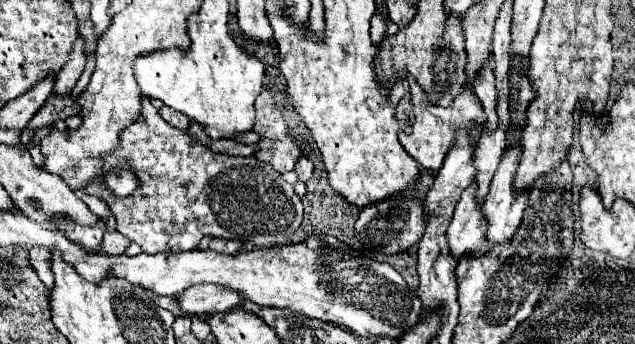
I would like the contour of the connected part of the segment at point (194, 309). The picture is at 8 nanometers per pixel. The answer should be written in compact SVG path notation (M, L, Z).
M205 283L205 285L187 287L187 291L183 291L183 295L177 295L175 301L177 307L187 315L203 315L203 313L207 315L207 313L233 309L243 299L235 291Z

